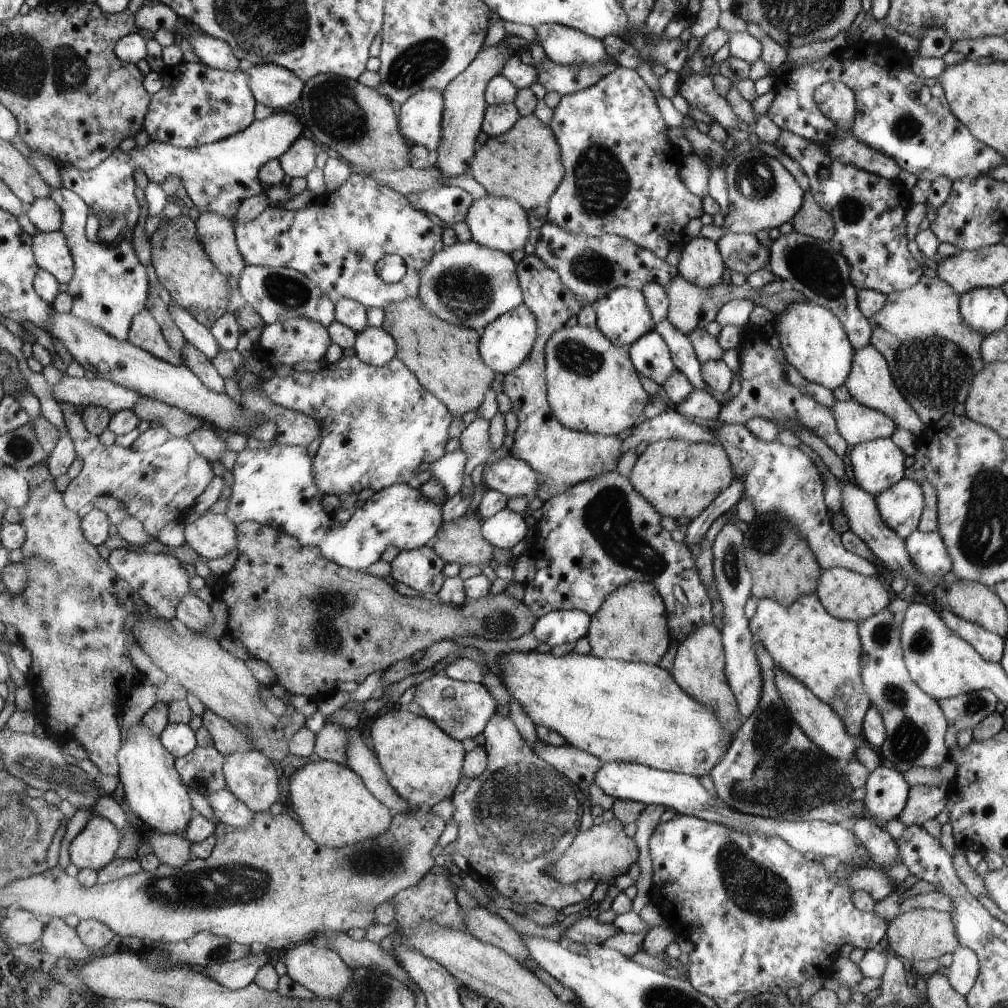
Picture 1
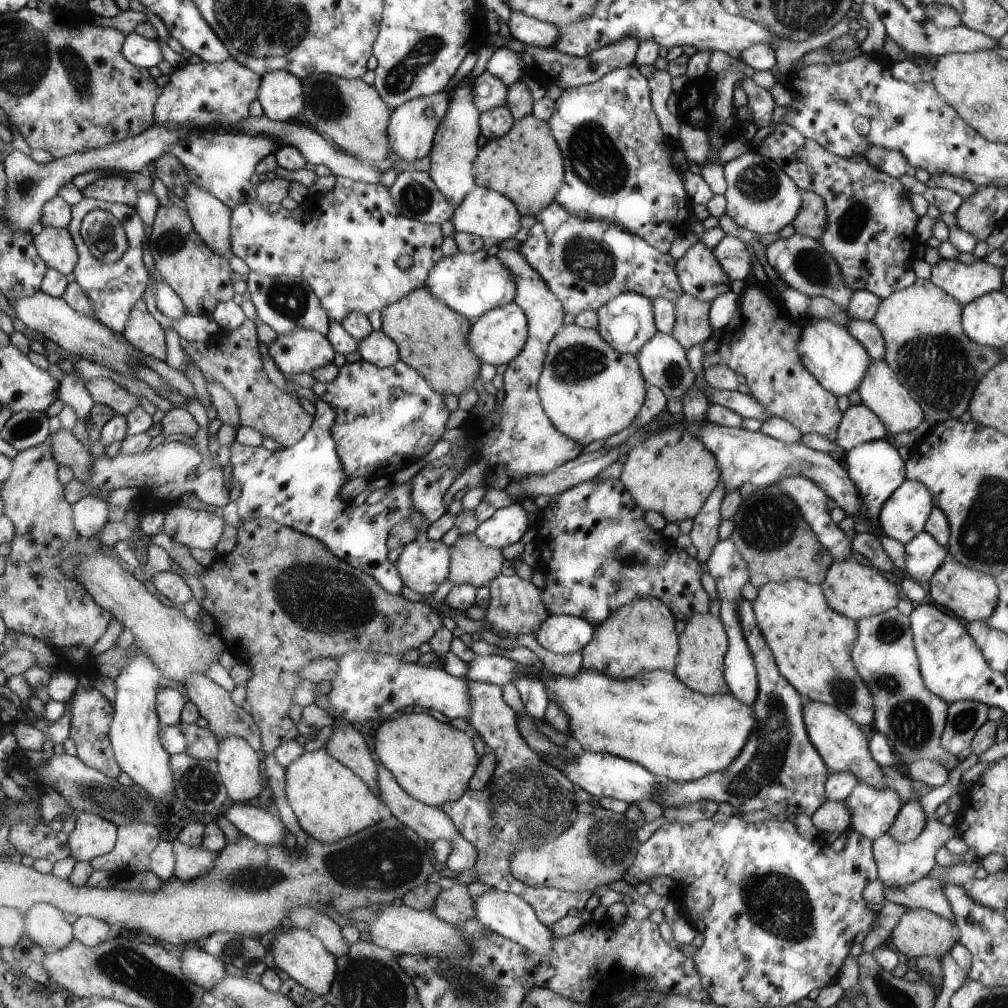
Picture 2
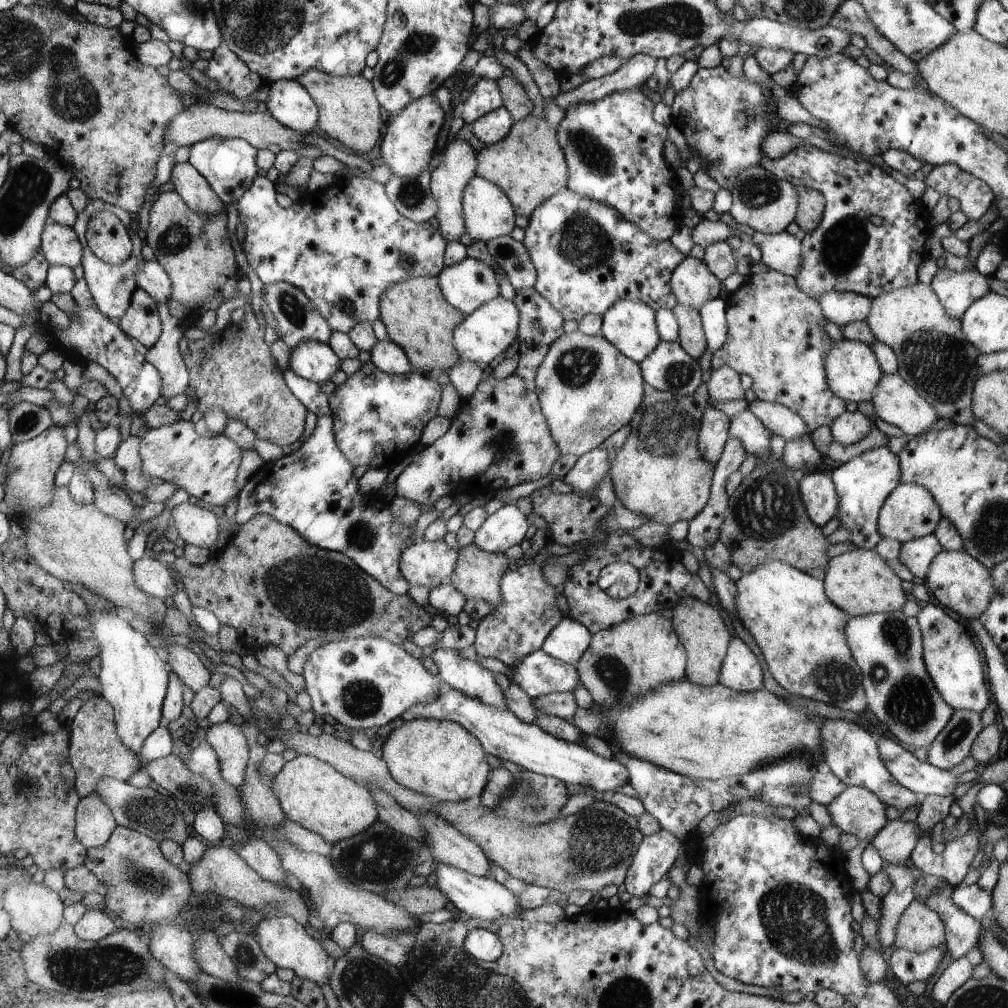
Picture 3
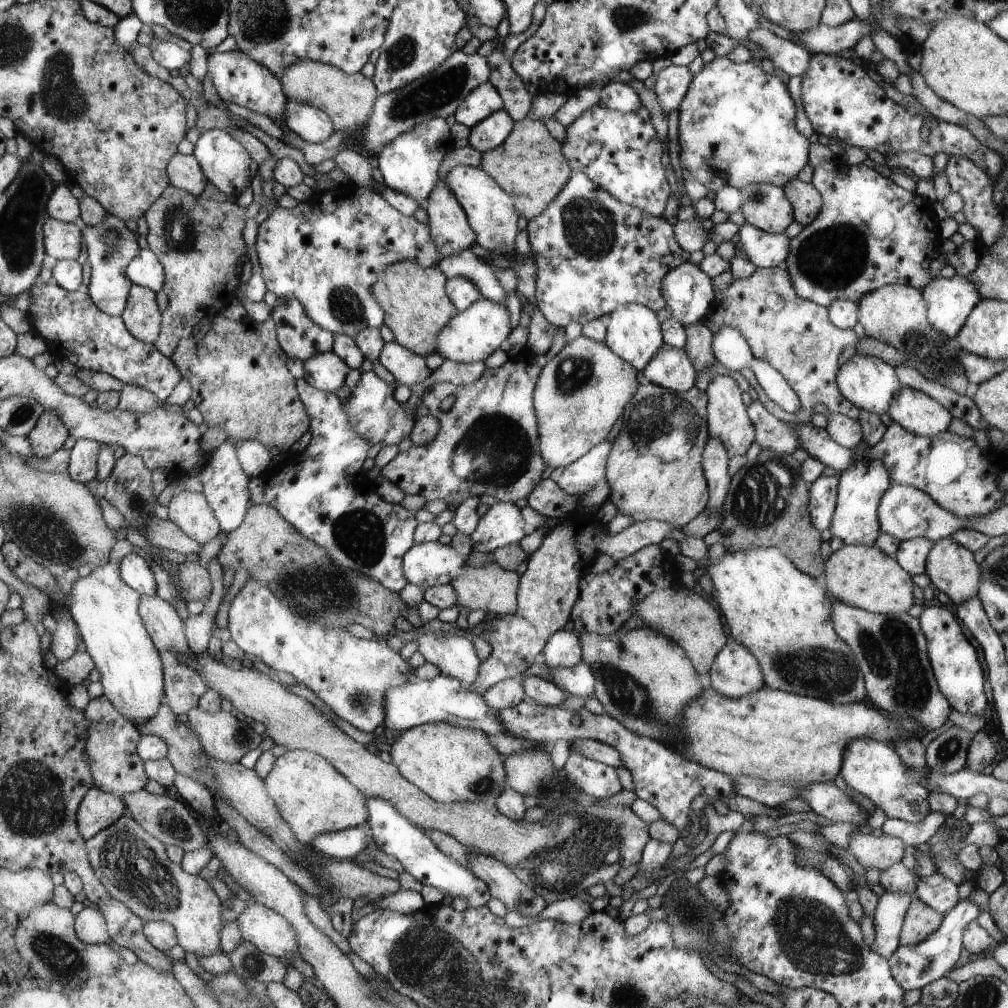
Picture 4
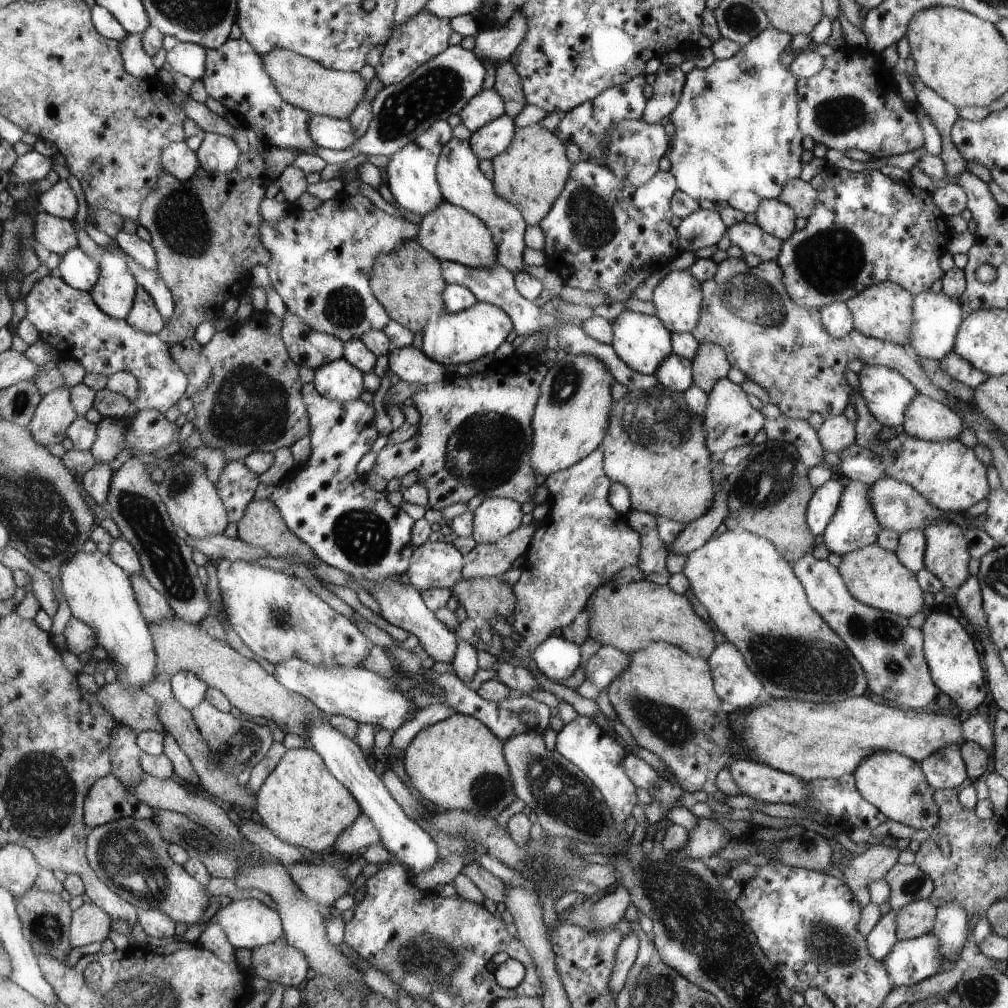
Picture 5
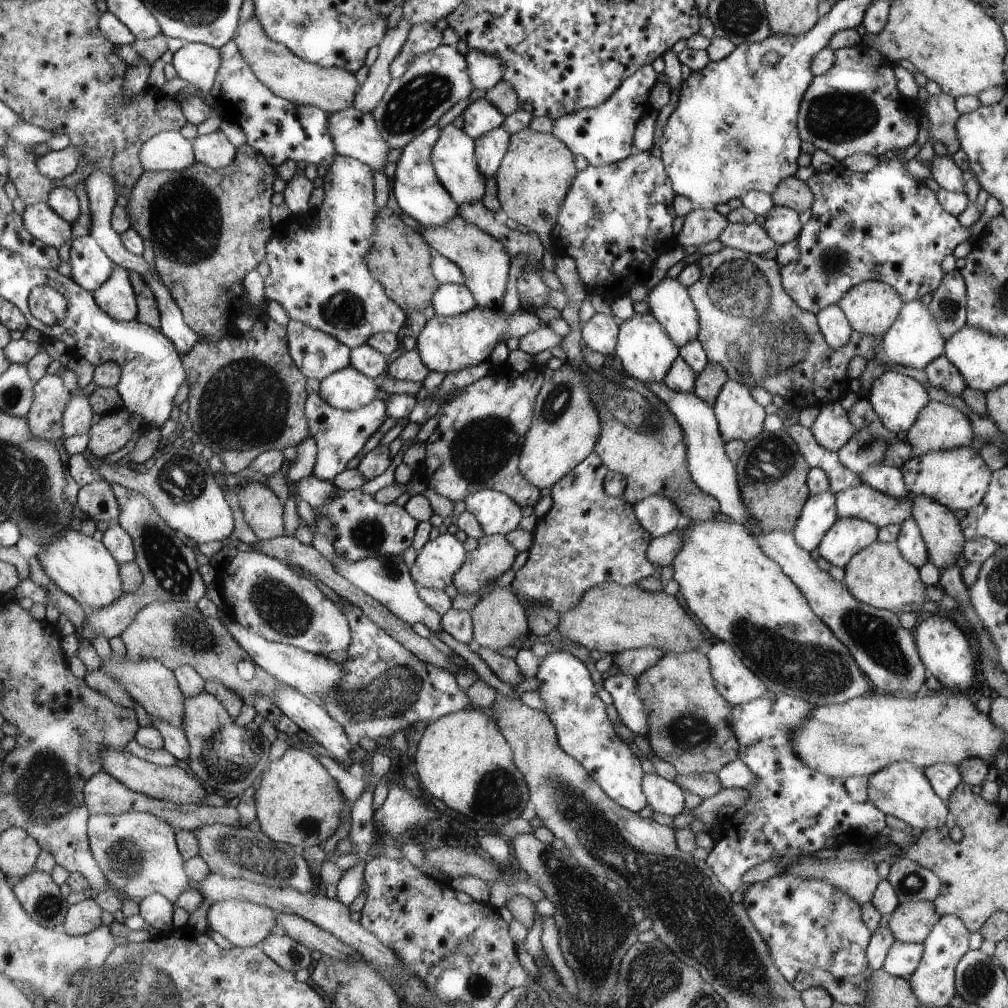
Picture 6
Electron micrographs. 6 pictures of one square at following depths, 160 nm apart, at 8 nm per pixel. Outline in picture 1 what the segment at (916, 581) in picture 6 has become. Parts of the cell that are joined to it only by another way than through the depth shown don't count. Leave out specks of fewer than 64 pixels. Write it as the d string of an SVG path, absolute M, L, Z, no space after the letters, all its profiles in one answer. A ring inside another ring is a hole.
M832 567L822 571L815 593L830 616L858 623L888 608L891 603L889 590L888 580L884 580L881 576L864 576L842 567Z

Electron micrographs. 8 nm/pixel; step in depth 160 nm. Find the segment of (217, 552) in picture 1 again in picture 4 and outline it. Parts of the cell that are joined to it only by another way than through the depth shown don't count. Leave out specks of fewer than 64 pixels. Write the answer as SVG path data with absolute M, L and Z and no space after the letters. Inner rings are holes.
M184 491L172 497L167 507L168 519L200 545L220 534L219 519L202 492Z

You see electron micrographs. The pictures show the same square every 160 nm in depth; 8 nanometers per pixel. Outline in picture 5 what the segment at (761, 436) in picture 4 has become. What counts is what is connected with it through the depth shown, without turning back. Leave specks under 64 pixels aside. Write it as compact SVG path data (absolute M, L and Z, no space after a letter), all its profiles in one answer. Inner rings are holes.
M780 416L770 419L765 417L764 432L770 440L782 441L797 448L800 460L808 468L824 463L823 446L815 430L807 420Z

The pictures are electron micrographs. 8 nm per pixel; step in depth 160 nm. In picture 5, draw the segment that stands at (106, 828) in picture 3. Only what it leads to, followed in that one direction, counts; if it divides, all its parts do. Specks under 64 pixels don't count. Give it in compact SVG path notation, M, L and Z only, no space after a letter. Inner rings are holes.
M108 774L99 778L87 793L83 818L89 828L95 829L126 817L151 819L153 810L147 803L138 799L134 791Z

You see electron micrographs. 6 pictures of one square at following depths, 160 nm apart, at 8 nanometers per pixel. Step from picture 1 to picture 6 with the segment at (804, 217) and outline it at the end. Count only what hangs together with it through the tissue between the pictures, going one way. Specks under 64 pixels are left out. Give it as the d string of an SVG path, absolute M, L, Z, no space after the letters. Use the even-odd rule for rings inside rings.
M795 176L784 178L771 196L776 206L789 207L798 213L810 209L814 203L810 188Z

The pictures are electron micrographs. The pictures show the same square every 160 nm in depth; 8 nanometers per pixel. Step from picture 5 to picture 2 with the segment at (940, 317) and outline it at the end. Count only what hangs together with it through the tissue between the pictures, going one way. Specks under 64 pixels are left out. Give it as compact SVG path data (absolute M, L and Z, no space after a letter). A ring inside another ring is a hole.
M940 258L932 266L929 279L964 306L980 295L1001 290L1003 267L994 266L984 259L967 265L957 259Z

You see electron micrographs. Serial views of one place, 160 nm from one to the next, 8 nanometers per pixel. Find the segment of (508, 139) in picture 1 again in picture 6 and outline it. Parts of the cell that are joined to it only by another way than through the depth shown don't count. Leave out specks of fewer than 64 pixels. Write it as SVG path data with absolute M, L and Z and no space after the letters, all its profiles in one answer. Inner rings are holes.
M532 127L511 134L510 149L495 175L498 201L510 223L526 226L530 232L544 238L544 244L553 241L551 234L563 207L564 198L576 178L572 152L551 133L541 133Z

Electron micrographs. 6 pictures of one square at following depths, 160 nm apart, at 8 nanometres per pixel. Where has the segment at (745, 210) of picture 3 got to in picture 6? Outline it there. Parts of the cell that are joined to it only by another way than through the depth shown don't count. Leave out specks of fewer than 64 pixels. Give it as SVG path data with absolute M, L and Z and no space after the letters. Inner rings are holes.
M775 205L765 218L762 227L777 247L796 240L802 230L799 213L789 207Z

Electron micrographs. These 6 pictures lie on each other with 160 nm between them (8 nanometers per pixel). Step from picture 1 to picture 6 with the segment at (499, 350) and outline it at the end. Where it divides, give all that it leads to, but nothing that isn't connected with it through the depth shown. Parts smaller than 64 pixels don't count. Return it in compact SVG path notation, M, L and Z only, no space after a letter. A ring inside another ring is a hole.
M476 306L474 310L458 316L435 315L428 320L416 338L415 350L419 351L420 358L428 370L448 375L451 372L459 372L462 368L484 363L490 352L494 351L494 346L498 344L500 338L505 342L512 337L524 338L526 334L544 325L536 313L522 308L508 316L503 309L486 310Z

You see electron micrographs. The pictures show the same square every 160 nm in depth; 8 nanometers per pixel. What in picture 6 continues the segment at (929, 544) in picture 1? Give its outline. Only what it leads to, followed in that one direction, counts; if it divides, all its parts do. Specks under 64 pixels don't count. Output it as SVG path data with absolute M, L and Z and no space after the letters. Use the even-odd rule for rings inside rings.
M908 518L900 524L900 533L896 540L896 547L900 550L900 554L912 564L916 569L920 569L924 564L932 562L928 556L928 548L926 542L922 538L920 528L918 528L913 518Z

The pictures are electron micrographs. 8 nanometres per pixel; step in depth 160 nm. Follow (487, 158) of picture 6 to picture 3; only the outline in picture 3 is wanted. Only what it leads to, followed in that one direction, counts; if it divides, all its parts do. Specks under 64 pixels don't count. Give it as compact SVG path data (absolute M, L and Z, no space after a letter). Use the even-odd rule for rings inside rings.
M502 106L475 120L472 132L480 142L491 145L502 141L511 132L513 124L514 119L511 117L510 111Z

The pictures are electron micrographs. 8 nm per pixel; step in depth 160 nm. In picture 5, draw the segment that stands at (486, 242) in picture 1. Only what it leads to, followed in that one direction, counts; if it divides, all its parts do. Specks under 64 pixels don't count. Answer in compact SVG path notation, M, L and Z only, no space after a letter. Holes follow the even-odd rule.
M451 138L442 150L438 160L438 181L442 188L444 200L454 203L456 206L464 207L483 222L494 235L497 246L497 263L505 266L510 272L524 271L524 260L522 252L526 248L524 243L524 231L527 221L516 205L507 202L495 190L493 182L480 171L478 167L479 158L471 149L471 143L458 138Z

